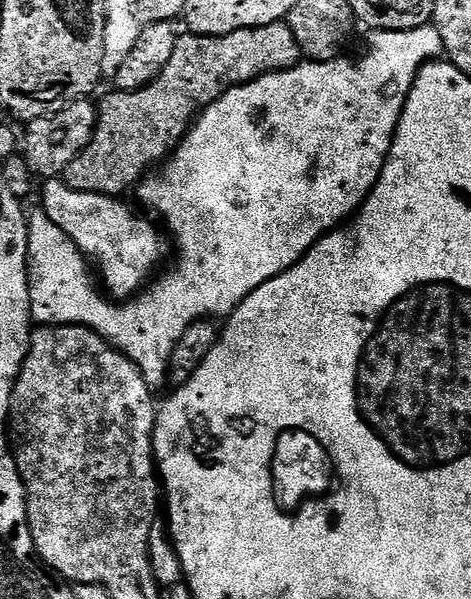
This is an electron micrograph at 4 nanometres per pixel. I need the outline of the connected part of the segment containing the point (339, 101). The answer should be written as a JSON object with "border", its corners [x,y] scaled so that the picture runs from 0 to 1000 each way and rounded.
{"border":[[[919,40],[887,43],[875,50],[800,50],[786,60],[790,63],[788,72],[779,77],[779,85],[773,87],[771,97],[758,98],[756,104],[743,104],[735,93],[715,95],[703,104],[643,100],[635,109],[616,110],[609,117],[586,117],[573,124],[558,124],[552,130],[539,130],[535,137],[524,137],[518,144],[497,144],[493,150],[482,150],[467,160],[450,177],[431,182],[431,189],[408,204],[406,214],[386,237],[372,245],[361,264],[352,265],[350,275],[344,279],[346,292],[338,292],[338,287],[323,289],[318,294],[306,295],[291,312],[297,334],[308,342],[323,344],[355,369],[355,377],[363,382],[365,394],[372,396],[372,411],[380,416],[380,432],[374,434],[372,446],[357,457],[340,456],[310,482],[287,491],[276,501],[255,508],[212,482],[187,432],[163,414],[163,407],[155,407],[155,401],[144,397],[142,389],[130,381],[121,381],[121,374],[113,374],[113,367],[104,367],[100,357],[83,354],[74,362],[72,359],[59,362],[57,466],[62,467],[68,539],[85,544],[178,544],[189,548],[212,558],[221,571],[231,573],[238,581],[255,584],[282,608],[291,608],[308,641],[316,641],[323,648],[352,646],[369,581],[408,541],[431,533],[463,534],[465,529],[471,533],[476,528],[488,528],[518,497],[527,497],[546,481],[554,481],[554,474],[580,467],[592,457],[603,457],[614,446],[635,439],[677,406],[682,397],[701,391],[722,374],[735,372],[771,342],[771,336],[788,326],[788,317],[800,307],[817,267],[830,252],[830,242],[839,232],[839,215],[851,200],[851,187],[860,180],[868,154],[881,145],[881,129],[890,125],[890,115],[900,107],[930,98],[943,88],[943,80],[936,53],[928,53],[928,47]]]}

